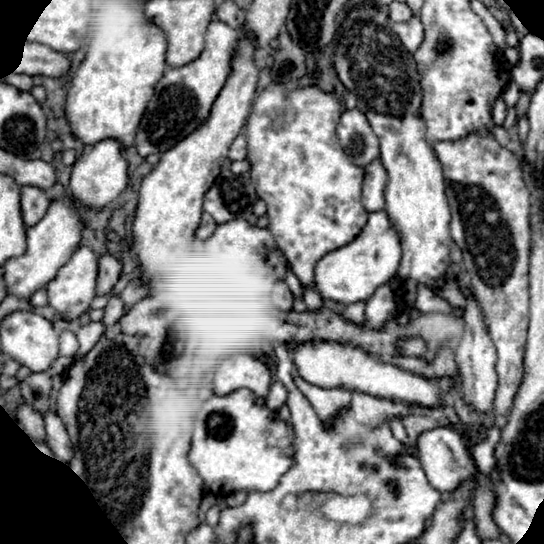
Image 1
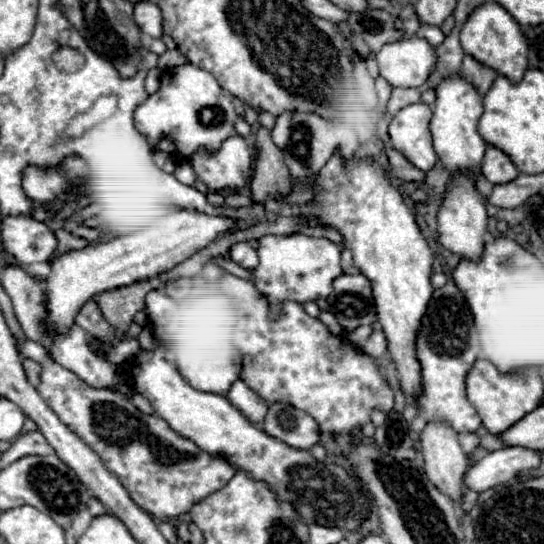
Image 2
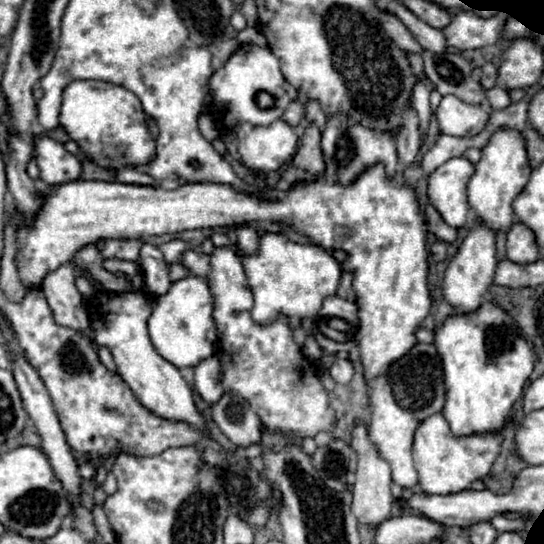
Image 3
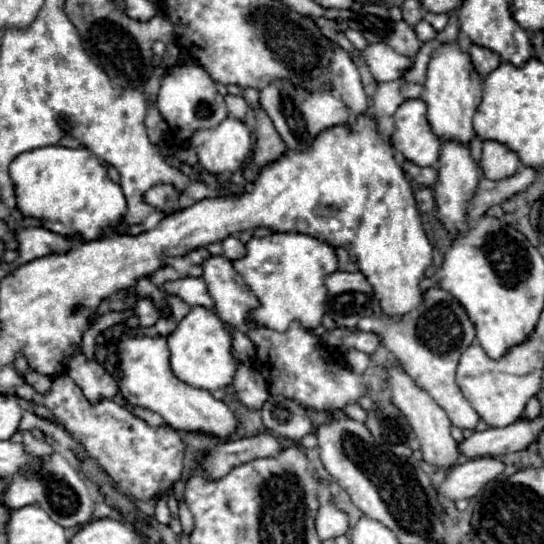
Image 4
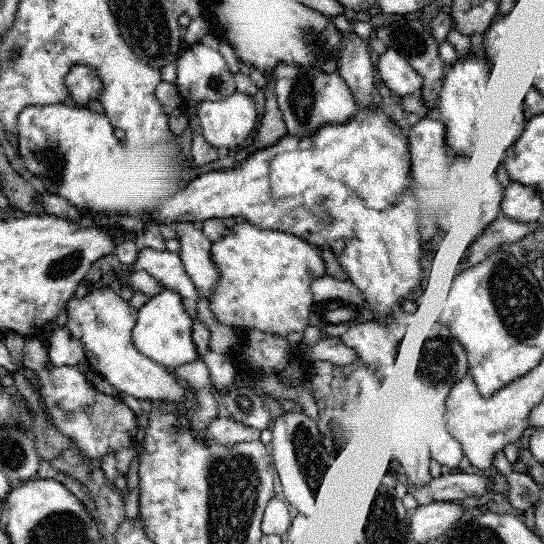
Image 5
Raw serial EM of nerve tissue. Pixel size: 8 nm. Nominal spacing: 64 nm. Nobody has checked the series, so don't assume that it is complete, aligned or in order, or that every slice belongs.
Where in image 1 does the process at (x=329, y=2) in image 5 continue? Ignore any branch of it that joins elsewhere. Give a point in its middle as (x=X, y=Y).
(x=58, y=438)

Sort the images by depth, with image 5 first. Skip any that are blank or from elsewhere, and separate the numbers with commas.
5, 4, 3, 2, 1

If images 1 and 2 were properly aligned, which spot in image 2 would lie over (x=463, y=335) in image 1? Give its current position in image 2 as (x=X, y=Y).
(x=86, y=348)

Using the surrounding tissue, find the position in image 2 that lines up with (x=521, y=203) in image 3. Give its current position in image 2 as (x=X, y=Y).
(x=484, y=124)

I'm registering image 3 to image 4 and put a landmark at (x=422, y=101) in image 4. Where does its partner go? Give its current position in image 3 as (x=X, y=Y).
(x=471, y=161)

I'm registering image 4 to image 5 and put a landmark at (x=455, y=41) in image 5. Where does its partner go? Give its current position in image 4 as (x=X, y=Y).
(x=430, y=17)

